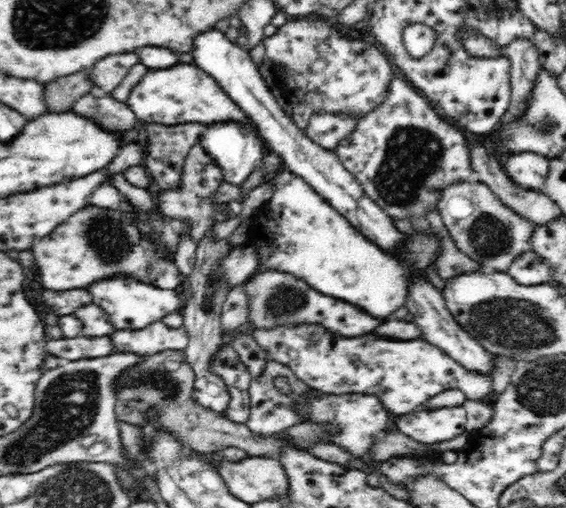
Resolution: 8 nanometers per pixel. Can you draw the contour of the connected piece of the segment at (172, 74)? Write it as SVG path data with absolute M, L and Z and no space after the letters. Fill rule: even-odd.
M195 64L174 65L166 69L148 71L140 83L132 89L127 104L136 117L144 123L176 125L181 123L213 124L216 122L240 122L256 126L234 100L218 85L218 82Z

